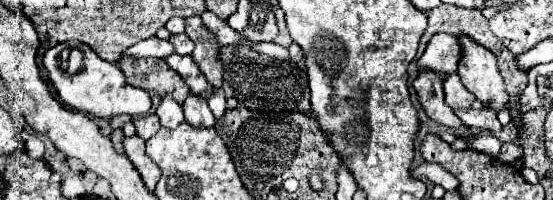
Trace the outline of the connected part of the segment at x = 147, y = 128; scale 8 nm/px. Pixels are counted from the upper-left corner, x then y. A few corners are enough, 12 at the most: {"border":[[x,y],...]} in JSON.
{"border":[[158,115],[134,119],[136,133],[150,139],[162,127]]}

